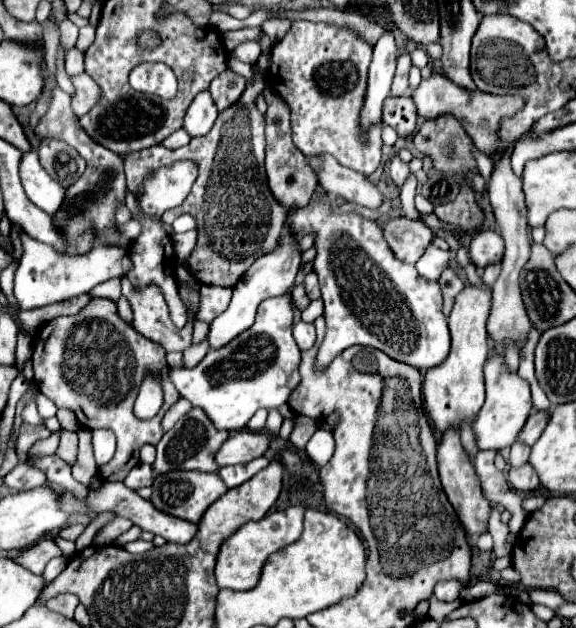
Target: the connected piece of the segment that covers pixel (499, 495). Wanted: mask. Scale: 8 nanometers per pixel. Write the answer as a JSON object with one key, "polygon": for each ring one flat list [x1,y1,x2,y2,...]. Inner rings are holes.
{"polygon":[[479,451,473,459,475,463,475,471,481,479,481,487,483,487,483,495,491,505,501,505,507,511,511,511,511,521,509,521,509,529,513,535,519,535,519,531,523,529,525,517,523,517,523,509,521,509,521,495,515,493,509,483,505,473,501,473,495,465,493,465,493,457,495,451]]}

